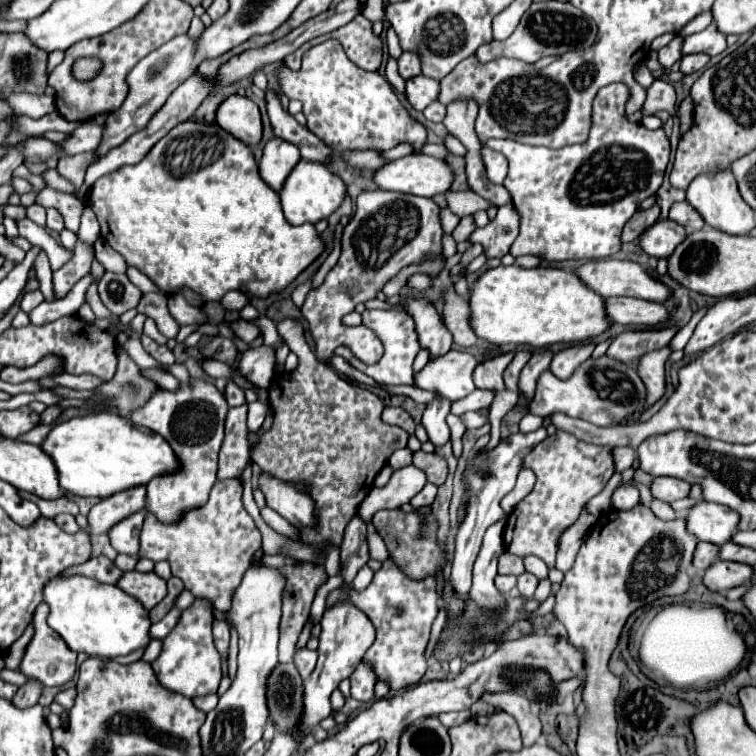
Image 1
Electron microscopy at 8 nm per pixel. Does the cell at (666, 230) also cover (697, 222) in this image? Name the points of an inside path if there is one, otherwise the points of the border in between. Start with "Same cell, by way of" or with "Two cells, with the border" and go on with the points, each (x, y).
Two cells, with the border (668, 218), (672, 219), (673, 221), (676, 221), (677, 223), (679, 223), (679, 225), (685, 227), (685, 229), (688, 230), (688, 232)

